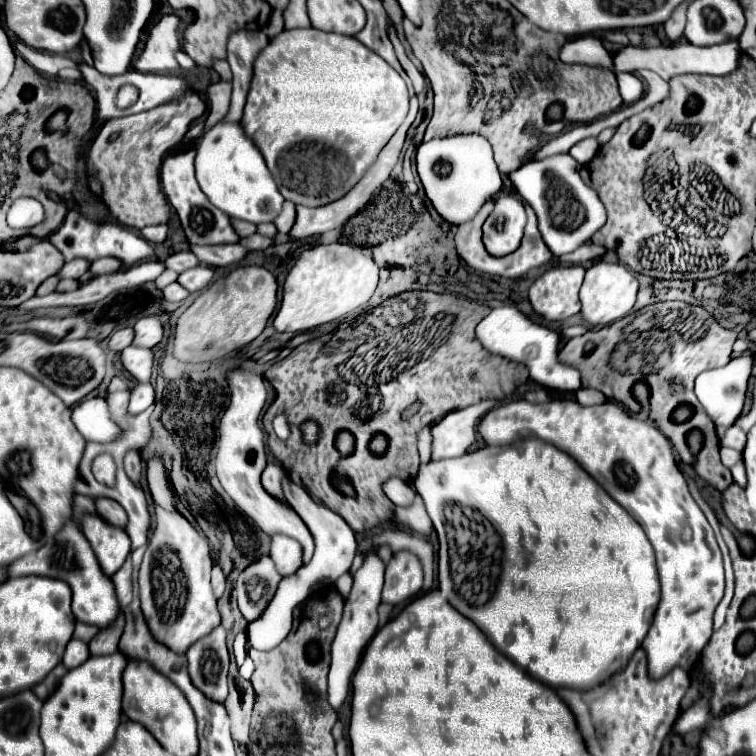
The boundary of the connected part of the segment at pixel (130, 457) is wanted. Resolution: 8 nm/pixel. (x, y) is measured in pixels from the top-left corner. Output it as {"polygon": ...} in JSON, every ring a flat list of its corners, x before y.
{"polygon":[[128,451,124,457,124,467,126,467,126,475,134,481,134,485,140,487,140,475,142,475,142,459,138,451]]}

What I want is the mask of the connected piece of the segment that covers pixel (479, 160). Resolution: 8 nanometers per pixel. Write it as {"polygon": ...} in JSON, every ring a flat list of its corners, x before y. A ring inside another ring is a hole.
{"polygon":[[454,135,446,139,432,139,418,145,418,177,424,193,450,225,470,221,480,207,498,193,500,173,492,157,492,147,482,135]]}

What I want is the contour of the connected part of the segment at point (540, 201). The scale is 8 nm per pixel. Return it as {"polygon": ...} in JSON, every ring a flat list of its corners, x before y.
{"polygon":[[568,153,542,161,526,161,520,169,512,171,508,179,522,199,534,207,538,215,538,229,554,257,578,249,606,223,606,209,602,201,592,187,584,185,578,175,578,161]]}

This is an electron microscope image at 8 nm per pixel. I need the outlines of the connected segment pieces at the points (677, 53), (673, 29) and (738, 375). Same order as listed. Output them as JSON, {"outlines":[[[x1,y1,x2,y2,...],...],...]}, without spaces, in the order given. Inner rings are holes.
{"outlines":[[[726,41,722,45,712,45,712,47,694,47,690,43,678,43,672,47,660,45,660,47,634,47,626,45,614,55,614,67,616,71,640,71,640,69,650,69,658,73,662,79,670,81,674,75,682,73,704,73,704,75,728,75,734,69,738,69,738,59,740,59,740,47,738,41]],[[680,5,680,7,672,13,672,17,666,21,666,37,668,37,672,43,676,43,676,41,682,37,682,33,684,33,686,9,688,9,688,5]],[[744,353,740,357,730,359,724,367,702,371,696,377,696,383,694,383,696,397,702,403,704,411,708,413,708,417,716,425,730,427,740,417,742,407,744,407,744,401,746,401,746,389,748,389,748,379,750,379,750,373,752,373,752,365,754,365,754,355]]]}

